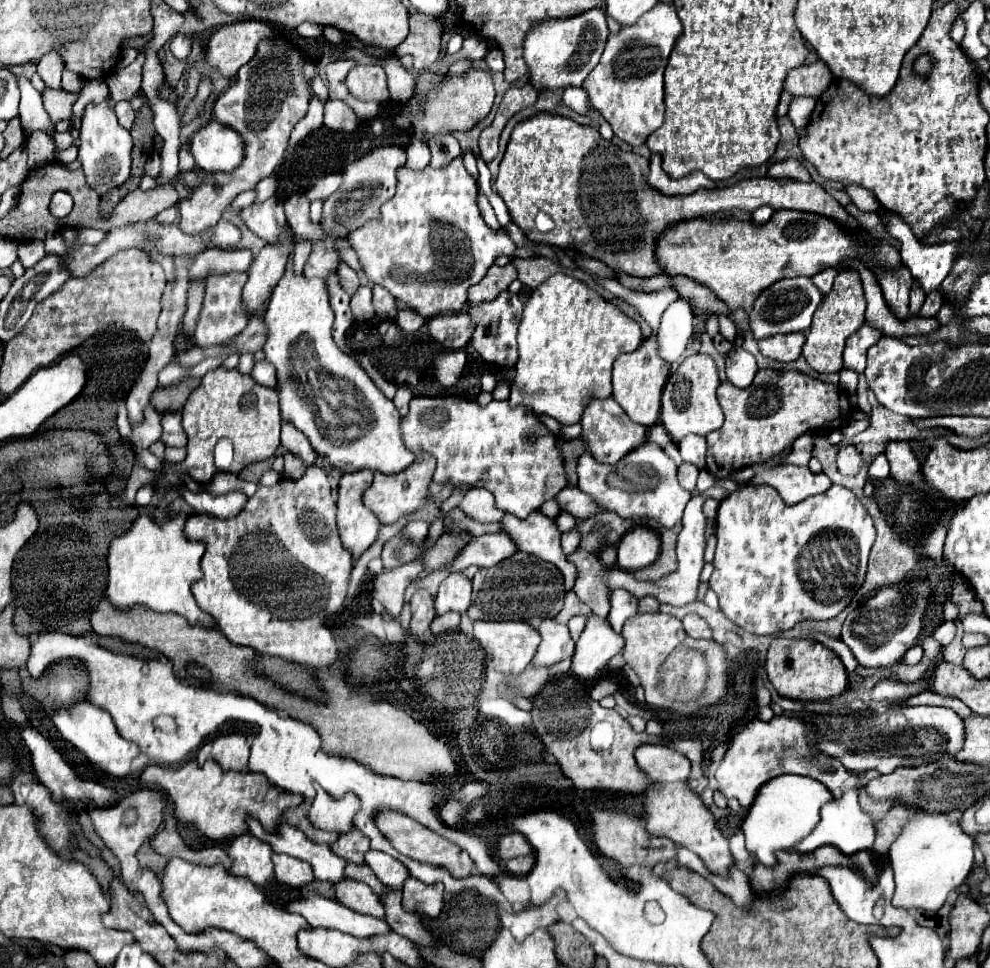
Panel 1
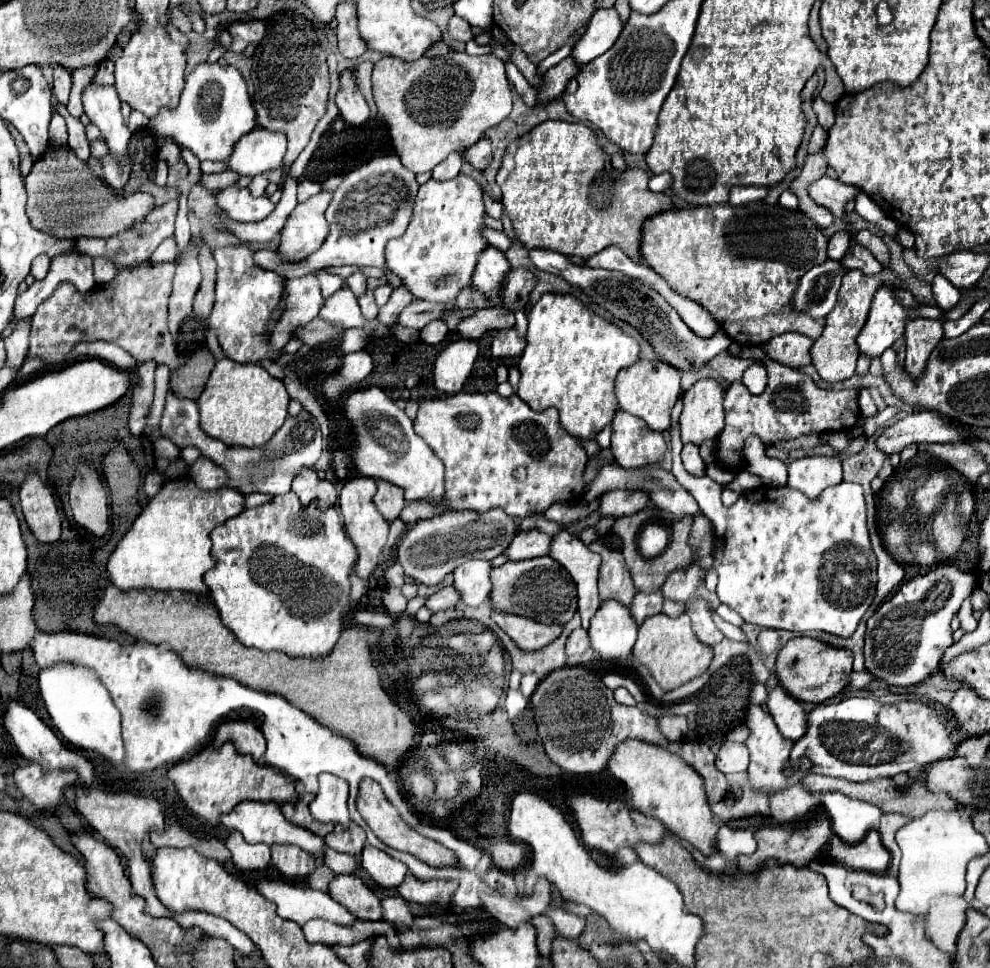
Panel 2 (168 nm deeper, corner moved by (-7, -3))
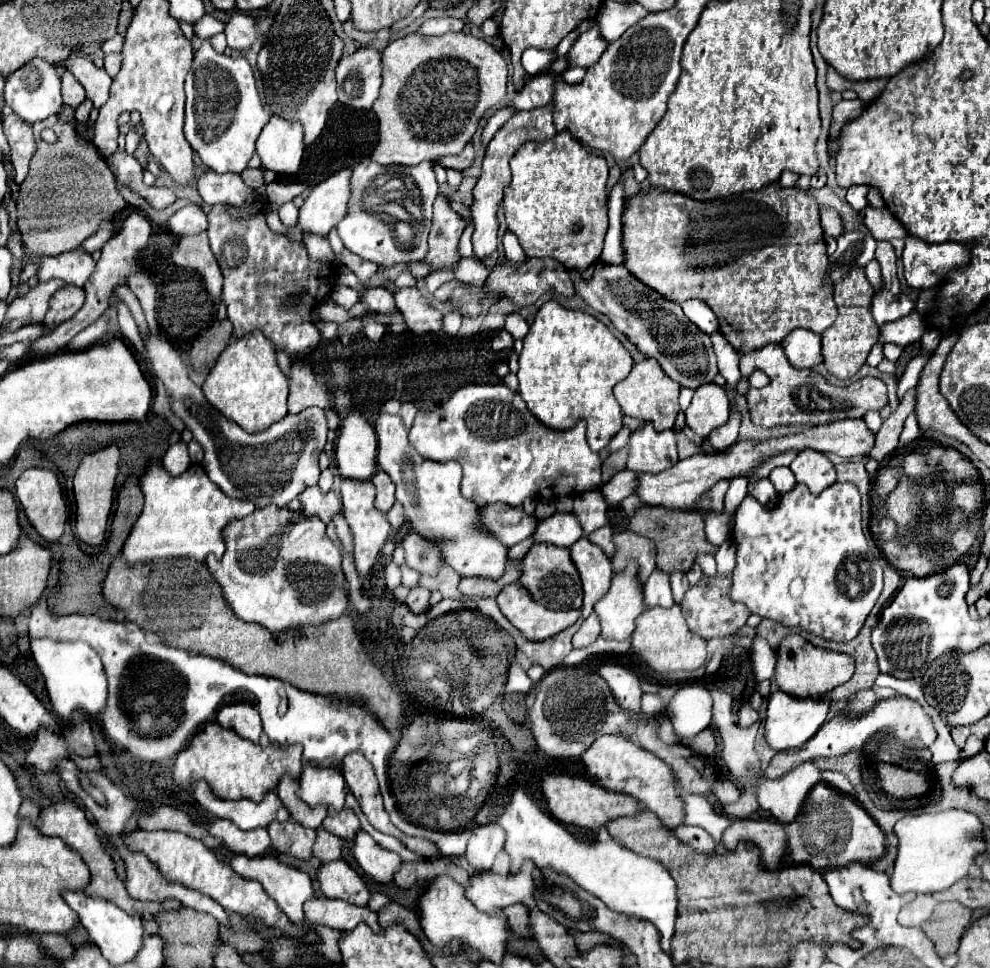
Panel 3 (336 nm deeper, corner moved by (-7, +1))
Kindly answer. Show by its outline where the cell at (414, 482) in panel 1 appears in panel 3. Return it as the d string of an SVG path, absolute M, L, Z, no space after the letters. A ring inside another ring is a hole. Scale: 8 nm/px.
M379 470L375 472L375 476L371 478L371 482L377 488L377 498L375 498L375 508L381 512L389 512L389 508L395 504L395 484L389 478L387 472Z

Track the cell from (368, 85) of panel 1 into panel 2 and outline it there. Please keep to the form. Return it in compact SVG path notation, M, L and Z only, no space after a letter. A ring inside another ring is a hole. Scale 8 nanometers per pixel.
M449 52L445 58L419 58L405 62L395 56L383 56L373 68L373 100L377 114L389 128L401 128L401 142L393 142L403 166L411 172L431 172L453 152L473 146L487 128L499 124L511 112L511 86L505 74L505 62L495 54L471 56L467 52Z

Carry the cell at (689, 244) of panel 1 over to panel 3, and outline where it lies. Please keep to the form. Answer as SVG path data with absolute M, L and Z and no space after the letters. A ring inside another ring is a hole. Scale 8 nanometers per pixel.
M777 182L767 184L761 190L755 192L741 192L733 194L727 198L717 198L717 200L705 200L697 202L685 194L669 192L663 188L651 188L647 192L639 192L631 198L625 200L625 210L623 210L623 248L625 248L625 266L633 276L637 276L643 284L649 288L655 288L659 294L665 298L681 304L689 298L699 298L711 306L715 316L719 318L719 332L729 340L729 344L739 352L745 354L749 350L761 348L763 344L779 344L791 330L795 328L807 328L815 334L825 332L837 318L837 308L833 302L833 288L825 288L823 284L823 270L827 268L827 252L825 252L825 238L823 238L823 228L819 224L820 211L814 198L811 198L805 190L797 190L795 186L781 188Z

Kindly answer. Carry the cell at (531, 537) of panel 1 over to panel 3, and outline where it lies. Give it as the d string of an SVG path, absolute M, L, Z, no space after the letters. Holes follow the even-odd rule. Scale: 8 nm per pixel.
M585 536L581 540L577 540L571 548L571 560L575 564L575 568L579 570L581 582L583 582L583 608L581 608L581 616L587 618L593 612L593 606L597 600L601 600L611 584L611 562L605 556L605 552L591 544Z

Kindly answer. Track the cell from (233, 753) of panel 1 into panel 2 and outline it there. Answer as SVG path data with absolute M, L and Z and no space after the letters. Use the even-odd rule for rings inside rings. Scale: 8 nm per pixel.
M225 720L225 722L221 722L215 728L213 742L223 744L223 742L229 742L229 740L235 744L235 748L241 754L251 754L255 762L265 752L265 738L253 722L243 722L243 720Z

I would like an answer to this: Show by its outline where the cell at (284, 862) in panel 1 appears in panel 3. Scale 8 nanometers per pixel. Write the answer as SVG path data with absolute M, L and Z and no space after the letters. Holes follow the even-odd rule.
M293 818L287 822L275 822L269 828L271 848L283 854L291 854L299 860L311 858L311 846L315 844L315 830L303 828Z

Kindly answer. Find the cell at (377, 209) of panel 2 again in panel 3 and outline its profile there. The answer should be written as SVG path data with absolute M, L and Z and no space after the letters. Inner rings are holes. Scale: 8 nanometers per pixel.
M361 162L353 168L353 176L351 176L351 198L349 198L349 212L347 216L339 222L337 226L337 234L343 240L345 248L365 260L371 260L379 266L395 266L395 264L407 264L411 260L421 260L421 256L427 254L427 232L431 228L431 206L433 200L439 192L439 184L435 180L433 174L433 164L419 164L419 166L379 166L375 162ZM409 208L415 208L417 212L423 212L423 216L415 216L409 214ZM399 220L403 222L413 222L415 226L415 240L409 248L401 248L395 232L389 228L389 224L397 224Z

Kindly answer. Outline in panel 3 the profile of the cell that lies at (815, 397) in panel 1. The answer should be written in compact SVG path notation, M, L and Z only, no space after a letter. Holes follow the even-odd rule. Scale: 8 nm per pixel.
M767 344L763 348L757 348L741 356L741 372L755 368L769 374L771 384L767 384L761 390L749 388L745 398L751 410L751 422L765 428L787 426L787 424L821 426L843 418L861 418L867 410L879 410L881 406L887 404L887 386L883 380L865 376L845 388L833 386L815 370L793 368L779 344Z

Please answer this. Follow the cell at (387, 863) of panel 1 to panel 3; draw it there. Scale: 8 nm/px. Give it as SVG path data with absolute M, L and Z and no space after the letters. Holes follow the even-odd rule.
M359 830L355 838L355 848L353 848L355 860L363 868L367 876L381 884L389 884L401 866L401 858L395 852L389 852L381 848L367 832Z

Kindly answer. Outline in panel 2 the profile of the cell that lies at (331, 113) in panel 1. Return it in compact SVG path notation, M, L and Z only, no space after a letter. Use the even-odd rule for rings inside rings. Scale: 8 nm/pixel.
M347 68L341 72L341 84L339 84L339 92L337 92L337 106L341 110L341 116L345 122L349 124L363 124L369 120L371 110L367 100L363 98L357 82L355 82L355 70Z

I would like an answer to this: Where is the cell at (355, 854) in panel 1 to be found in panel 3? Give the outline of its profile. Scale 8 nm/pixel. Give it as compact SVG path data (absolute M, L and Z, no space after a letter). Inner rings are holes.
M333 808L329 810L327 818L323 820L323 828L329 830L331 834L343 838L343 840L355 840L357 830L361 830L359 826L359 818L355 816L353 810L343 808L341 812L335 812Z

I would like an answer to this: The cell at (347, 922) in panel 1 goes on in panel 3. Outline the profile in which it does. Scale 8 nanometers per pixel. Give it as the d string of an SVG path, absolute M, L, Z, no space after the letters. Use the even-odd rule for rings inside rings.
M235 856L231 860L231 866L233 870L239 874L239 876L245 876L249 880L257 880L265 892L277 902L277 906L289 916L289 920L293 924L301 924L303 922L303 904L307 900L311 900L313 896L317 896L317 892L313 890L311 886L311 878L297 870L297 868L291 868L287 864L281 864L277 858L273 856L257 856L257 858L247 858L247 856Z

